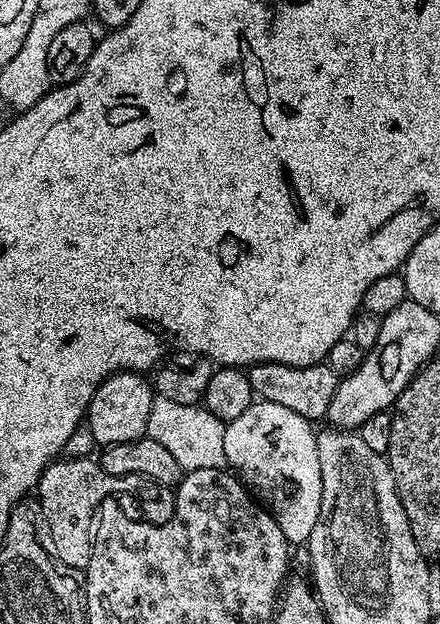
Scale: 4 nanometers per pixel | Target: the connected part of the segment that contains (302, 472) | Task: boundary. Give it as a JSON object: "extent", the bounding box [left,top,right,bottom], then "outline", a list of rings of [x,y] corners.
{"extent":[223,399,323,546],"outline":[[[258,399],[239,418],[226,423],[223,450],[227,450],[228,467],[239,474],[272,514],[279,530],[283,530],[283,538],[293,546],[308,545],[315,522],[319,522],[323,498],[314,425],[295,414],[295,410],[287,410],[287,406]]]}

